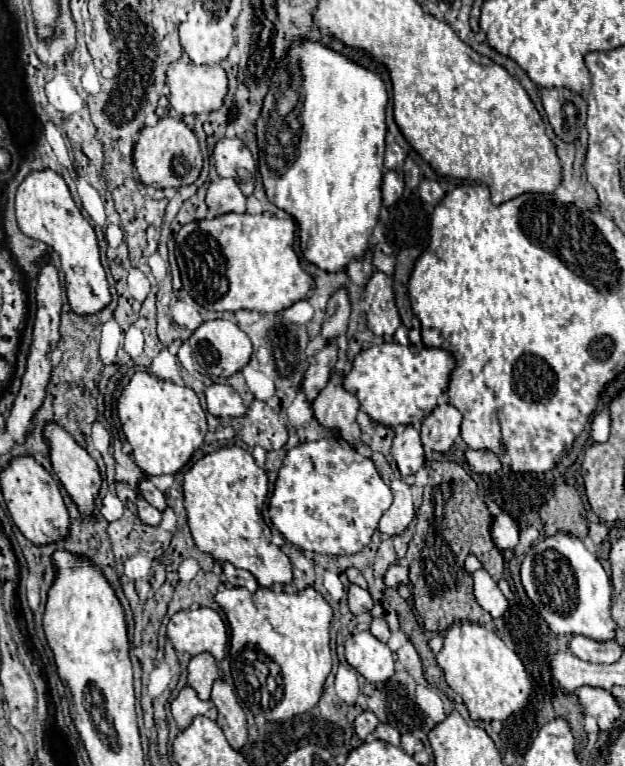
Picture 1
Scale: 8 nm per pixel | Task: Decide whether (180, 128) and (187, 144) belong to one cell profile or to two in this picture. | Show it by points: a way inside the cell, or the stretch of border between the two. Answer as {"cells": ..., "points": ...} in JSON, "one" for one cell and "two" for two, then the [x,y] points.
{"cells":"one","points":[[181,138]]}

